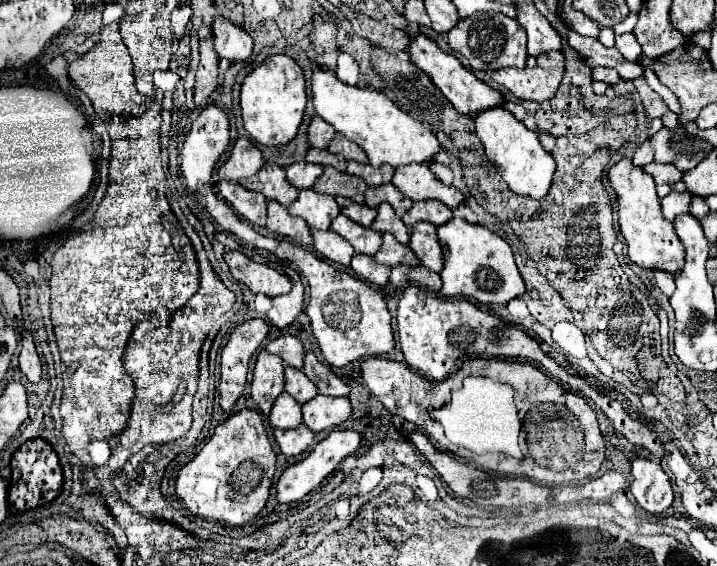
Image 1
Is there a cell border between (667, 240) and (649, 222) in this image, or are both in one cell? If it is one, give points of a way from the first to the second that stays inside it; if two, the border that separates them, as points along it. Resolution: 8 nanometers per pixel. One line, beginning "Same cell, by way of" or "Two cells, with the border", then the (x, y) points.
Same cell, by way of (660, 233)

